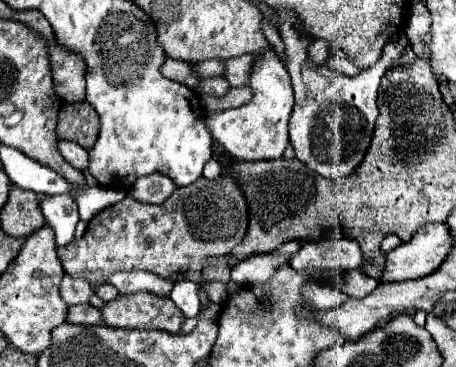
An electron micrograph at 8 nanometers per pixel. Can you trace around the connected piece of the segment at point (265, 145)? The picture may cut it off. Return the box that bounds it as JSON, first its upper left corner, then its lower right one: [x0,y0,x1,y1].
[206,47,294,161]

